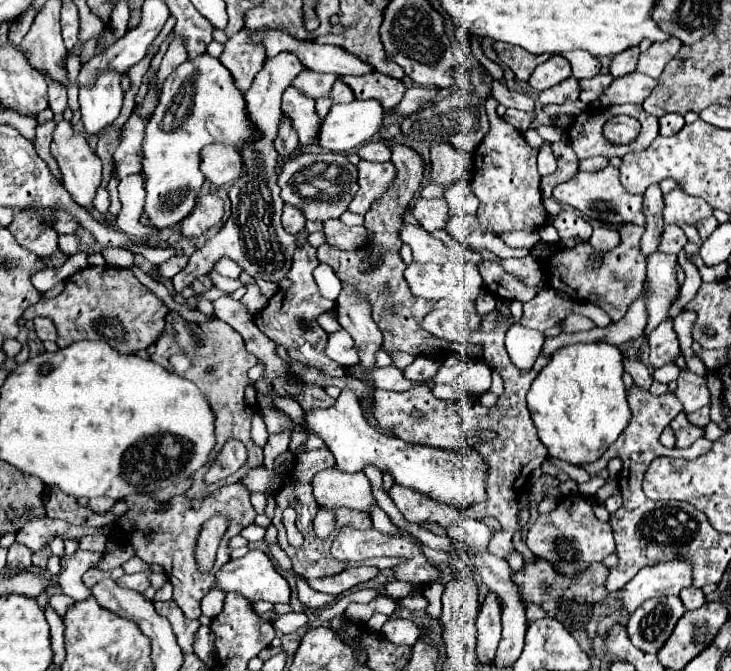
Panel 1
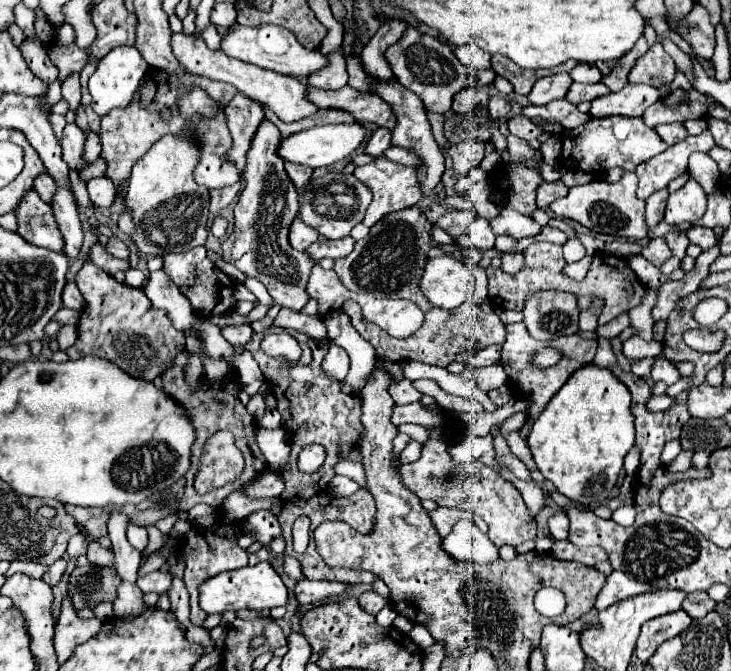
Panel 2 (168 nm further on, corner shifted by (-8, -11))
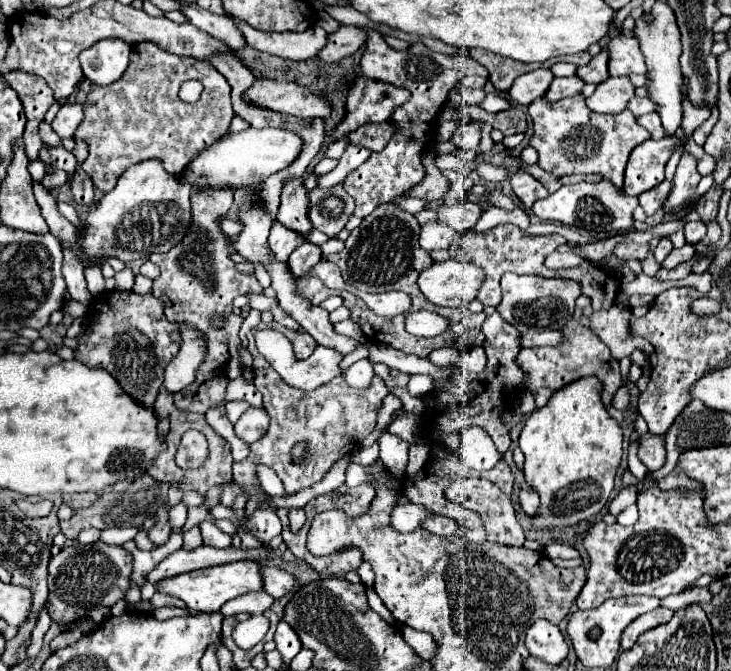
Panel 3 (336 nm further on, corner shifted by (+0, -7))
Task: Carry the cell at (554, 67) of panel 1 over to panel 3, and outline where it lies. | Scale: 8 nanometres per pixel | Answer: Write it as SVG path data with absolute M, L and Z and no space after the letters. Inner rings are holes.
M537 69L537 71L525 73L525 75L521 75L521 77L515 79L513 87L509 89L509 95L519 105L529 105L535 99L539 99L539 97L545 95L545 91L549 89L549 83L553 79L555 77L553 77L551 69Z

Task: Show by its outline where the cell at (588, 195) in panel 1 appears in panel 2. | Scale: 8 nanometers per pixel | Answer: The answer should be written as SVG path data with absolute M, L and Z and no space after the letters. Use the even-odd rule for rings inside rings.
M623 173L617 183L591 181L587 185L571 187L569 193L565 197L553 201L549 205L549 209L553 215L563 217L563 219L573 219L595 233L607 233L607 235L615 235L615 237L641 241L643 237L647 237L645 201L637 199L635 189L637 189L637 175Z

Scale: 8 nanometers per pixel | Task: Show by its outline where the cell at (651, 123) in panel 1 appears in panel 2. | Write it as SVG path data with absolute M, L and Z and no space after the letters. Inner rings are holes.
M591 117L587 123L575 127L575 129L565 129L561 135L563 151L561 151L561 163L567 169L581 169L587 173L597 173L601 169L611 169L611 167L621 167L623 171L635 171L635 167L661 151L667 149L665 141L655 133L655 129L645 127L641 117ZM613 125L631 125L629 133L625 139L617 139L613 133Z

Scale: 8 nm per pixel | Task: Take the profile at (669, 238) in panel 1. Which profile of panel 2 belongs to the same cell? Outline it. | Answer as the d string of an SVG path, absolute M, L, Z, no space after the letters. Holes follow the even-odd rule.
M659 237L659 239L651 239L651 243L641 251L641 255L643 255L647 261L651 261L655 267L661 267L661 263L663 263L665 259L669 259L671 249L669 249L667 243Z

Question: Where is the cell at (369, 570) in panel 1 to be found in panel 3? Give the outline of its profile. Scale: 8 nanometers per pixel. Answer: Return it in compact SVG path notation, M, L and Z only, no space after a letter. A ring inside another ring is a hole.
M261 565L261 571L263 571L263 579L265 579L265 591L273 599L281 599L287 593L293 593L297 589L297 579L293 575L289 575L287 571L267 567L267 565Z

